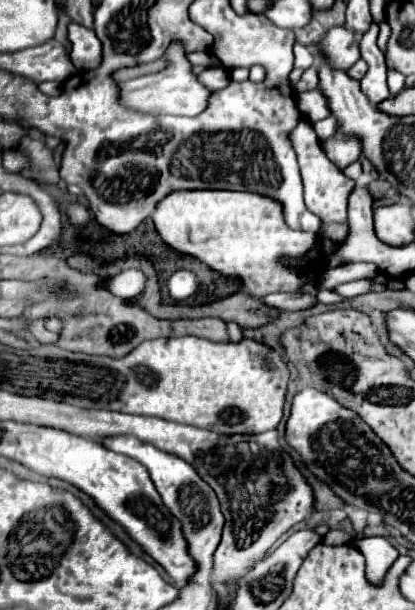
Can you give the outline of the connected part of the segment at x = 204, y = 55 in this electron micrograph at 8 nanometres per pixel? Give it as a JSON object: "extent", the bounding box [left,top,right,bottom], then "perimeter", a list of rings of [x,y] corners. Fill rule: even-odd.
{"extent":[187,52,221,66],"perimeter":[[[193,52],[193,54],[189,54],[187,56],[189,58],[189,62],[195,66],[195,64],[201,64],[201,66],[221,66],[215,58],[213,58],[213,54],[209,54],[209,52]]]}

